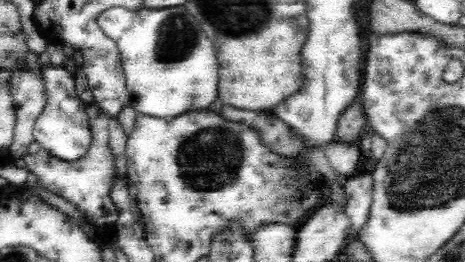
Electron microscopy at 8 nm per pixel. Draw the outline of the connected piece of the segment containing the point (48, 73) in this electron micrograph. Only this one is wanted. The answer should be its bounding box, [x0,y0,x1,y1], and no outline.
[33,67,92,161]

